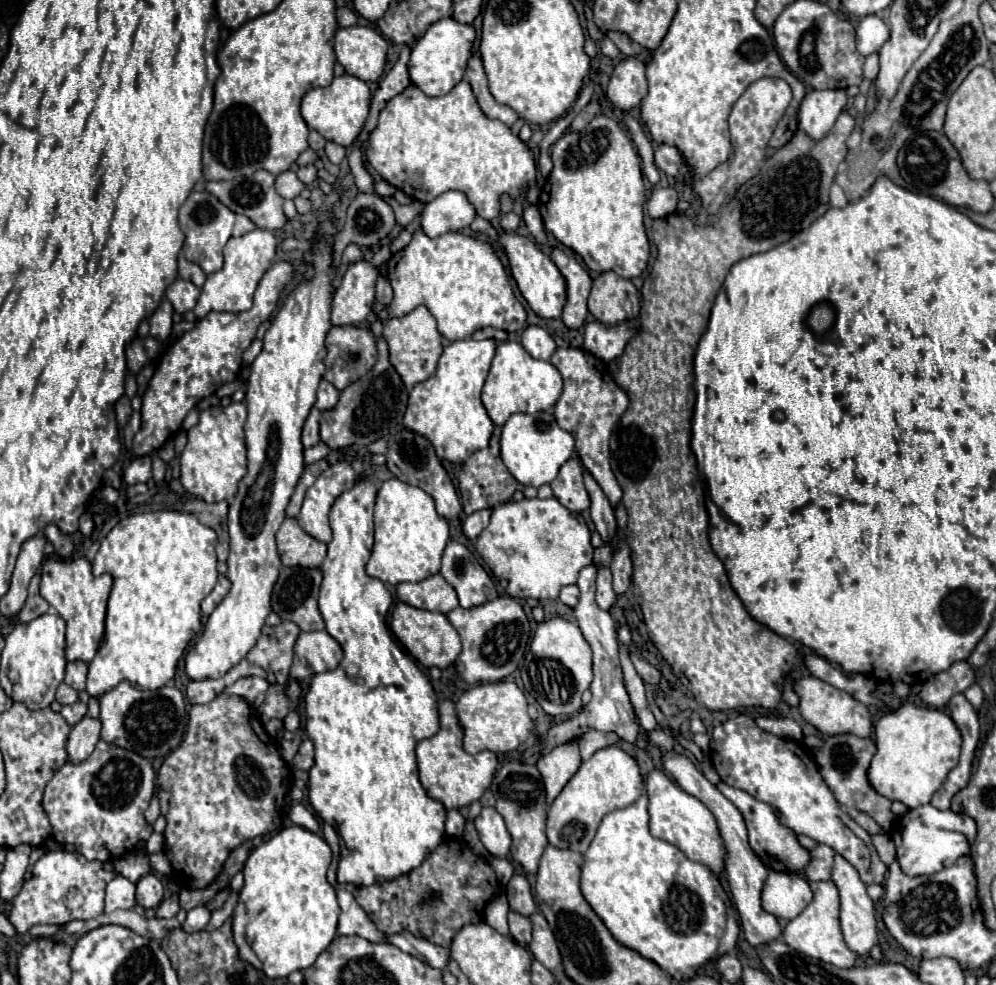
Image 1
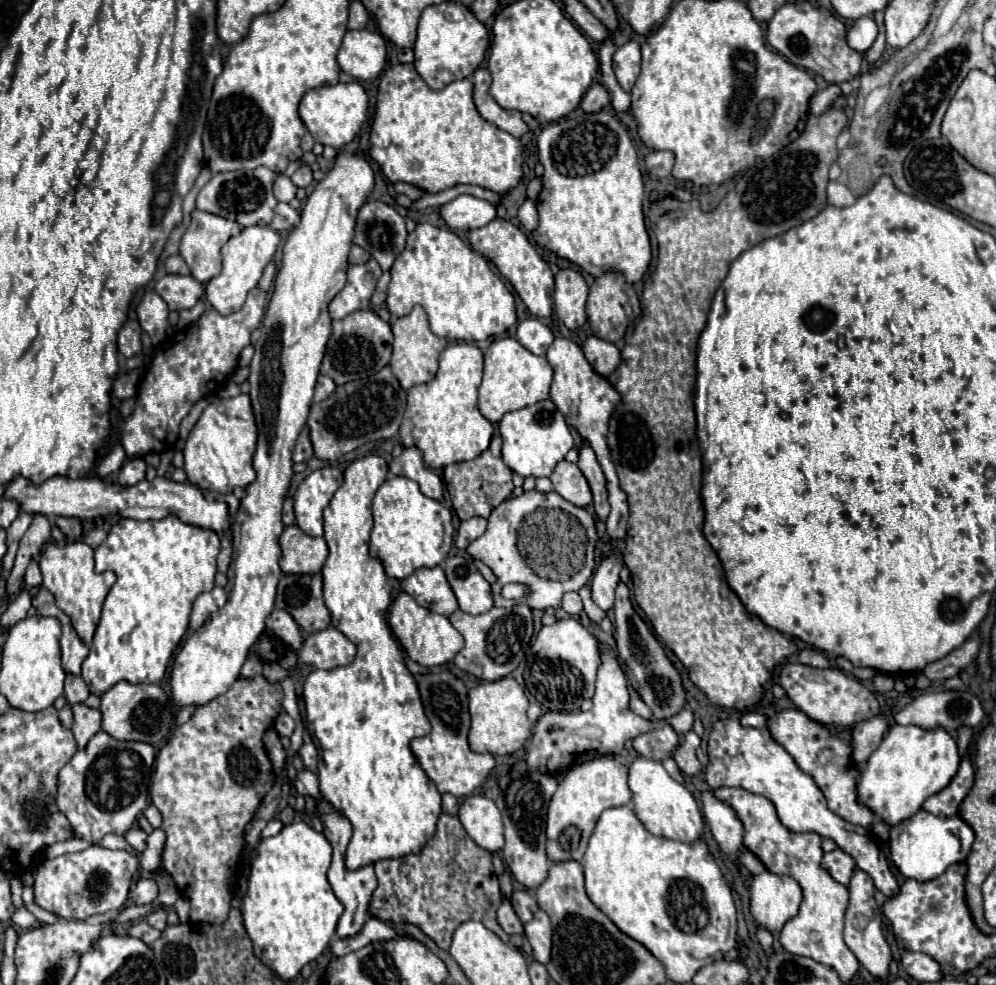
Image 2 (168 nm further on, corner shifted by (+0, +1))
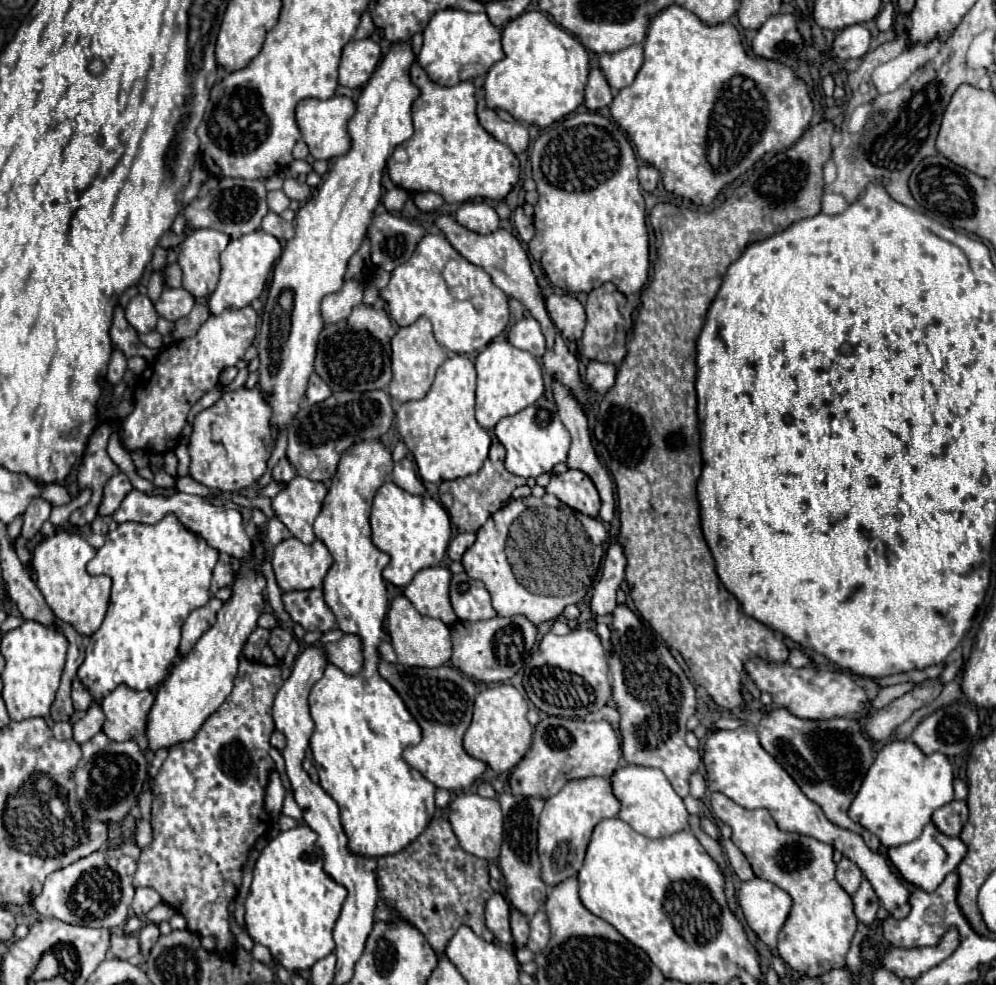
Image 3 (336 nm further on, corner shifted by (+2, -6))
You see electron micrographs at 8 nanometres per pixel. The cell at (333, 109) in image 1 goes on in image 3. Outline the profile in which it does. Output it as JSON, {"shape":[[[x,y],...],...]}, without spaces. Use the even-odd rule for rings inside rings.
{"shape":[[[332,96],[328,100],[316,100],[316,98],[306,98],[298,102],[296,106],[296,122],[302,132],[304,142],[310,148],[310,154],[318,160],[330,160],[334,156],[342,156],[350,148],[348,140],[348,122],[356,112],[356,104],[348,96]]]}

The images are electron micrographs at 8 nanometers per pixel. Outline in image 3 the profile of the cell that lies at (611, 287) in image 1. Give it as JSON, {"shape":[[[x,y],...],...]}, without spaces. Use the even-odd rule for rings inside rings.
{"shape":[[[606,282],[588,294],[586,316],[588,320],[582,336],[582,354],[590,360],[618,364],[626,354],[624,340],[628,330],[632,328],[632,306],[628,304],[626,296],[612,282]]]}

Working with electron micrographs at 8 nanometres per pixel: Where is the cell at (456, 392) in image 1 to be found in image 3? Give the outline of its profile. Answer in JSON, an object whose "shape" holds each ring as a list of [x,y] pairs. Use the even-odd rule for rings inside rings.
{"shape":[[[458,354],[448,358],[436,372],[436,380],[430,392],[422,400],[404,402],[398,408],[396,424],[406,448],[414,454],[414,460],[424,482],[454,480],[474,474],[482,468],[491,446],[491,437],[474,418],[476,398],[476,368],[474,362]]]}

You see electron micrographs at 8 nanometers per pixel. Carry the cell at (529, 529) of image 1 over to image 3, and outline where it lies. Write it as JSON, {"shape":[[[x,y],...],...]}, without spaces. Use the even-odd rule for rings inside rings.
{"shape":[[[544,494],[542,498],[528,496],[524,500],[510,500],[476,532],[476,542],[466,550],[462,564],[470,578],[484,582],[498,616],[524,614],[532,624],[540,624],[546,620],[556,620],[568,604],[578,604],[586,596],[604,552],[602,542],[606,538],[606,528],[598,518],[590,518],[586,514],[582,526],[576,518],[578,512],[562,504],[552,494]],[[514,522],[516,564],[510,564],[504,546],[508,544],[510,526]]]}

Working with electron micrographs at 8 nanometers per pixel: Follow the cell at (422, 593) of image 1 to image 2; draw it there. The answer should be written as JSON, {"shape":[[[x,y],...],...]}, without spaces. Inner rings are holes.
{"shape":[[[422,567],[402,581],[402,589],[410,593],[418,605],[440,613],[452,615],[458,609],[456,597],[446,581],[442,567]]]}

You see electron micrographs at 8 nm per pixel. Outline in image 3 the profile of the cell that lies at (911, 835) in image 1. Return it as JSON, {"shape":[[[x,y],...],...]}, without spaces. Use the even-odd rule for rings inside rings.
{"shape":[[[928,822],[924,826],[920,838],[906,842],[902,846],[888,848],[888,858],[892,860],[896,870],[902,874],[902,878],[926,892],[936,890],[940,886],[940,882],[946,878],[946,874],[958,868],[958,864],[964,856],[966,856],[966,844],[958,836],[946,836],[932,822]]]}

